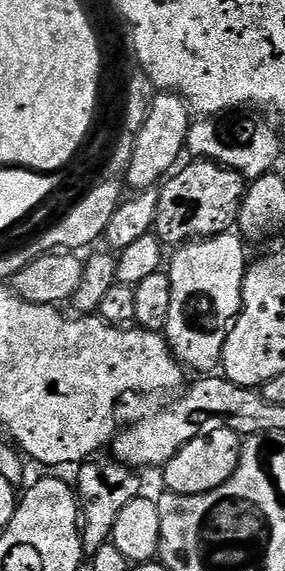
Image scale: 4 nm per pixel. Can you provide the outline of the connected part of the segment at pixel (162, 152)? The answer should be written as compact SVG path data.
M160 92L153 97L148 105L146 121L136 135L131 161L124 175L125 183L128 182L131 191L151 191L177 167L176 162L185 151L184 144L191 121L191 111L180 96Z

